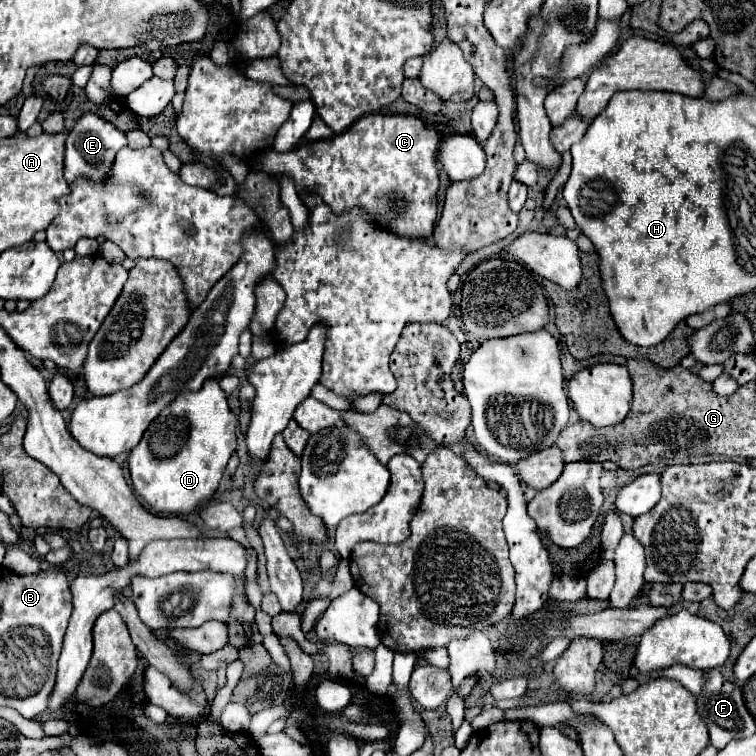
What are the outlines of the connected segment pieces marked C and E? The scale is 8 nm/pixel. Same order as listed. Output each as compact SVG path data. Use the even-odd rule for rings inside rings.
M370 113L360 117L354 125L346 131L332 135L330 139L308 141L302 143L298 149L278 155L276 151L268 149L262 153L262 165L266 173L282 171L294 179L298 193L308 193L320 197L336 215L352 209L364 209L378 227L386 227L400 237L410 239L432 239L432 229L436 221L436 193L438 193L438 155L440 135L436 129L428 127L420 117L414 115L380 115Z
M88 113L80 117L74 125L74 129L68 133L66 141L66 157L64 157L64 177L68 183L74 183L78 177L86 177L92 185L106 181L110 177L110 169L114 163L114 157L118 149L126 147L126 133L116 129L112 123L100 119L94 113Z

